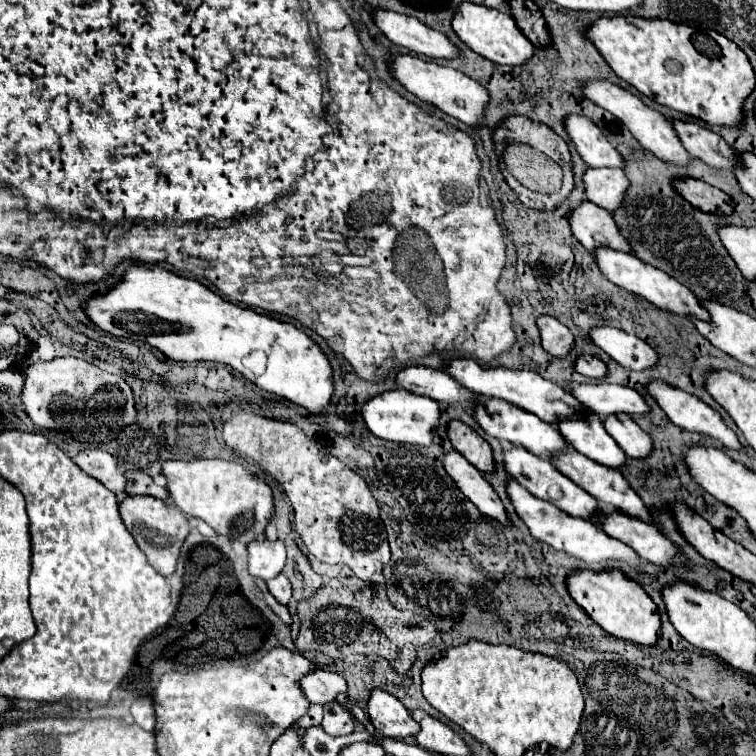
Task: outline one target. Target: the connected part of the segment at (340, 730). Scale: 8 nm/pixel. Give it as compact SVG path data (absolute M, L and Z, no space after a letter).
M331 702L331 704L325 704L325 716L323 716L323 730L331 736L345 736L345 734L351 734L353 732L353 718L351 714L341 708L339 702Z

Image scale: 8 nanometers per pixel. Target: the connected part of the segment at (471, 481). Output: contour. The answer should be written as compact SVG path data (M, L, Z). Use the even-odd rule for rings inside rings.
M451 450L443 456L445 470L457 482L461 492L481 510L481 514L497 520L503 526L511 526L511 520L503 508L501 498L493 490L493 486L483 478L483 474L471 466L459 452Z

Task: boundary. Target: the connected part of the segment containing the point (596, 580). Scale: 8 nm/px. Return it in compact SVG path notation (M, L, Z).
M581 570L573 572L567 578L567 588L571 598L591 616L595 624L599 624L607 634L629 640L641 646L655 646L657 634L661 628L661 616L655 602L647 596L647 592L633 580L625 578L621 572L591 572Z

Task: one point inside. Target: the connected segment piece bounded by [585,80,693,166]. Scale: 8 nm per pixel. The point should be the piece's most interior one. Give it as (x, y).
(655, 132)

